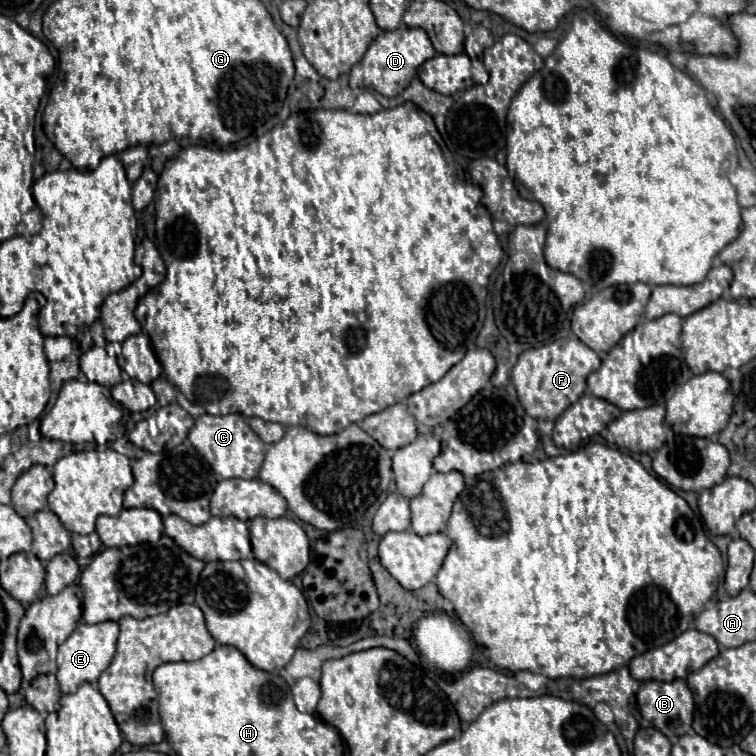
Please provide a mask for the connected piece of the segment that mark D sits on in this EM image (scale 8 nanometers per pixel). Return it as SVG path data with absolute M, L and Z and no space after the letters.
M406 27L406 29L396 29L396 31L380 31L380 35L368 47L364 59L352 67L350 87L352 89L372 87L378 93L382 93L384 97L396 97L408 87L410 79L416 75L416 69L434 55L436 51L428 35L424 33L424 29Z

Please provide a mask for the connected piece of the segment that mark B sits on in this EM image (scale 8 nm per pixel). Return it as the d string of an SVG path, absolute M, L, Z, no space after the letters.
M684 679L670 683L644 681L636 699L642 719L652 723L666 737L682 737L692 731L694 695Z

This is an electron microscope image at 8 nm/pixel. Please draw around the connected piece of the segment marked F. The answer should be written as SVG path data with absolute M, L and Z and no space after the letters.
M558 339L538 349L528 349L520 353L510 379L518 391L518 399L526 413L534 419L554 421L562 411L576 403L586 389L588 373L600 367L600 357L588 349L580 339Z

